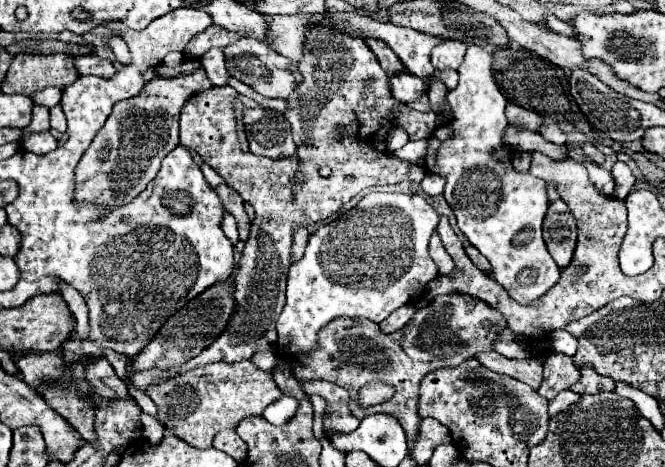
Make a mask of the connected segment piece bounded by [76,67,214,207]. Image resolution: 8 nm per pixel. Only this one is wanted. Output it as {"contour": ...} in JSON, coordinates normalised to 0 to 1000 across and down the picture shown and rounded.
{"contour":[[[301,143],[259,169],[232,165],[205,208],[174,221],[159,268],[147,281],[114,358],[114,430],[150,435],[156,443],[195,435],[235,379],[241,345],[268,310],[268,255],[274,229],[283,212],[319,186],[310,152]]]}

